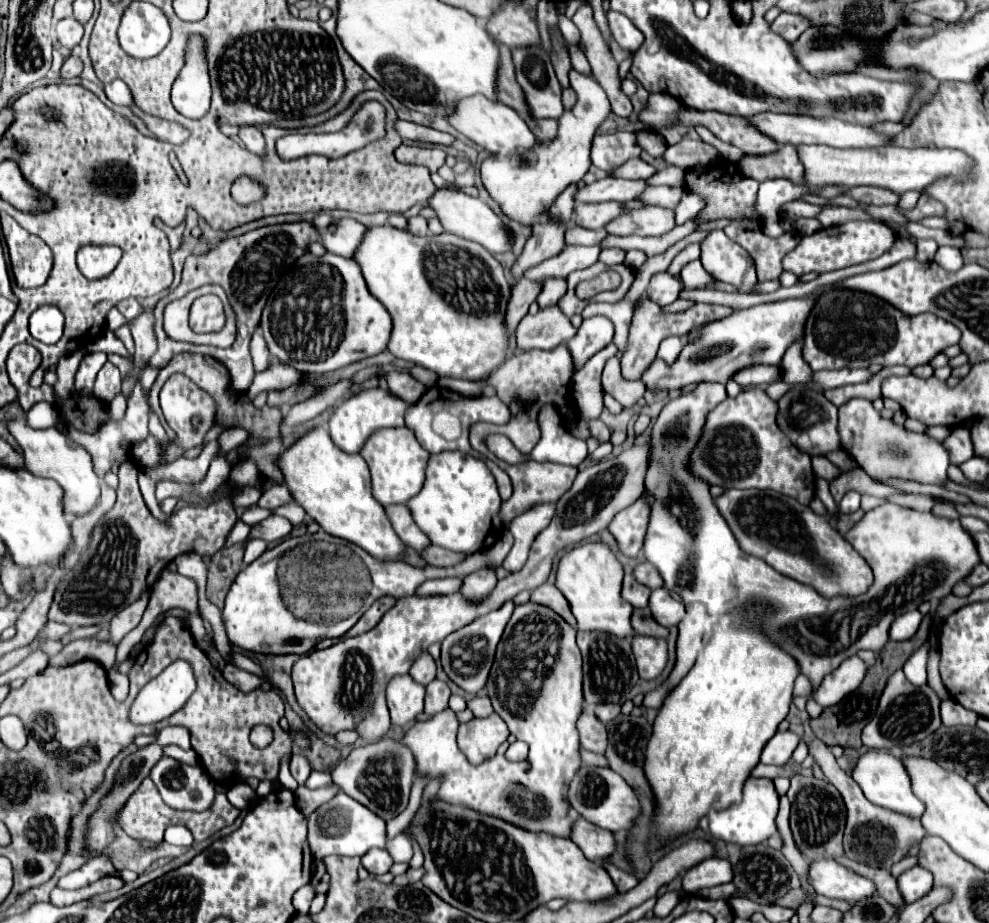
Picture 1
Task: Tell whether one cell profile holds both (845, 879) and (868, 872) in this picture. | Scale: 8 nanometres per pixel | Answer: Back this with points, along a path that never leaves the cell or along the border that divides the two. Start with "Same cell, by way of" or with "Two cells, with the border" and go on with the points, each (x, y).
Two cells, with the border (833, 857), (834, 860), (842, 863), (846, 868), (852, 869), (860, 874), (860, 876), (871, 880), (875, 884), (877, 895)

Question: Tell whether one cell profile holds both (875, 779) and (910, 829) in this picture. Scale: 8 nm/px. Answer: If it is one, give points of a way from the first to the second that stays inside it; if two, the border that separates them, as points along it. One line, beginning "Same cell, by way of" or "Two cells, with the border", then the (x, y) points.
Two cells, with the border (851, 775), (854, 782), (862, 789), (864, 796), (872, 804), (911, 816), (913, 819), (921, 819)

